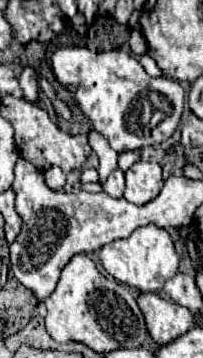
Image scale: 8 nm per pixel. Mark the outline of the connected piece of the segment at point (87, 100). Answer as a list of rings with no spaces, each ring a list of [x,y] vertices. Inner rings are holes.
[[[58,48],[52,56],[52,68],[56,66],[56,76],[62,84],[72,84],[72,66],[78,66],[80,82],[74,90],[74,102],[82,114],[92,122],[92,128],[108,138],[116,152],[136,150],[154,144],[152,130],[160,124],[160,142],[168,140],[184,110],[184,90],[182,86],[166,76],[150,78],[134,54],[124,50],[92,52],[88,48]],[[58,54],[58,58],[56,58]],[[76,54],[76,56],[68,56]]]

